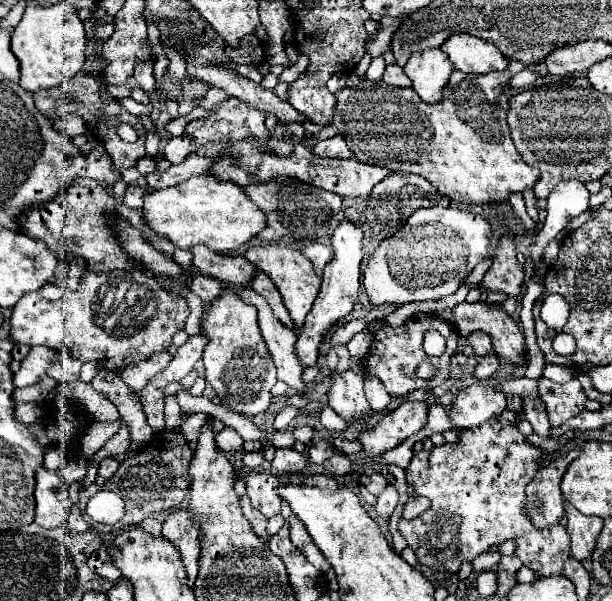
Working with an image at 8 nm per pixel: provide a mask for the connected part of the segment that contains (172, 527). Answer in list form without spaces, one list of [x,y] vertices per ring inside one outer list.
[[[177,511],[167,517],[163,523],[163,537],[177,545],[183,565],[189,573],[189,585],[197,577],[197,561],[199,561],[199,541],[197,541],[197,525],[189,519],[189,511]]]

